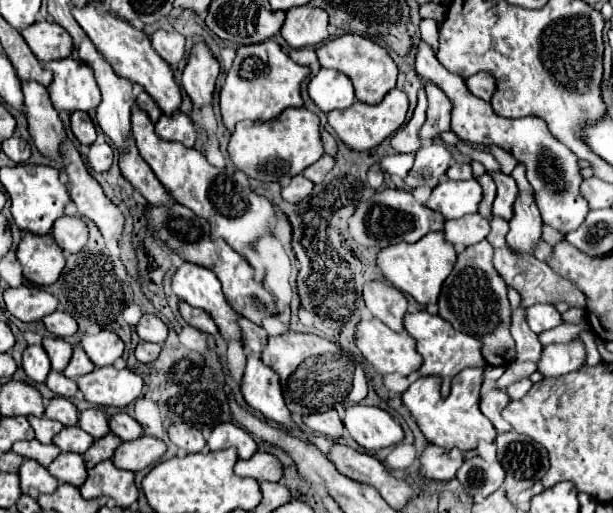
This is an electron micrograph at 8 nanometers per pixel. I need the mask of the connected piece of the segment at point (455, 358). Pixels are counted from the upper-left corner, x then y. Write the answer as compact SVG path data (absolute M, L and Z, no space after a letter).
M421 310L415 314L407 314L405 318L405 330L415 338L417 352L423 356L423 366L419 370L421 376L441 376L441 396L449 394L451 380L457 376L463 368L469 366L487 366L483 354L481 354L481 340L467 336L463 332L457 332L447 320L441 316L431 316L429 312Z

